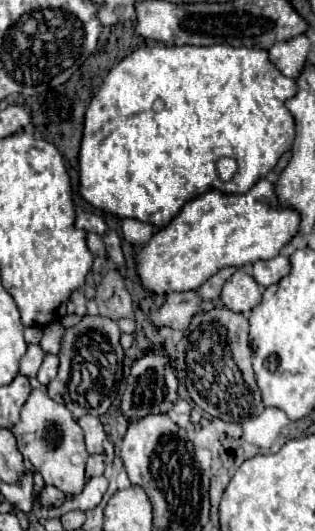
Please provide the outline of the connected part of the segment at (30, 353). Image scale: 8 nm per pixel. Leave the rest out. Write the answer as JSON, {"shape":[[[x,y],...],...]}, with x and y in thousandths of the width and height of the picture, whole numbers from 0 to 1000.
{"shape":[[[92,650],[86,665],[67,676],[67,706],[92,710],[92,714],[111,710],[117,706],[117,695],[137,684],[137,672],[143,672],[143,665],[137,665],[137,657],[124,650]]]}

